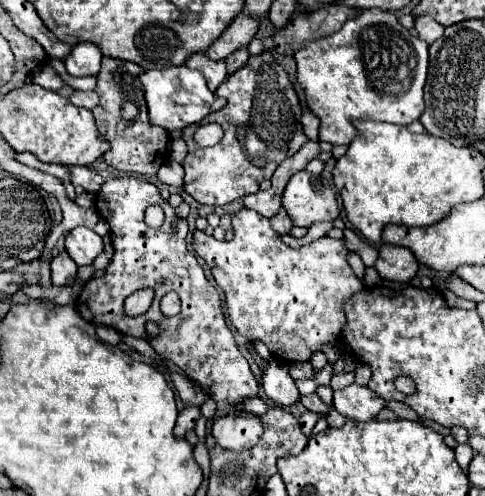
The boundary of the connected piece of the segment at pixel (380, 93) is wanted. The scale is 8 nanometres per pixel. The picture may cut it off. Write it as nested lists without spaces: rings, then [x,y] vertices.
[[[377,8],[363,10],[357,18],[351,18],[343,24],[343,28],[327,38],[309,42],[303,50],[295,54],[297,60],[297,80],[305,92],[305,100],[309,110],[319,118],[319,140],[335,144],[349,144],[357,132],[353,120],[381,120],[393,122],[399,126],[407,126],[417,120],[425,108],[423,104],[423,86],[427,78],[427,44],[423,40],[411,36],[407,28],[403,28],[393,12],[383,12]]]

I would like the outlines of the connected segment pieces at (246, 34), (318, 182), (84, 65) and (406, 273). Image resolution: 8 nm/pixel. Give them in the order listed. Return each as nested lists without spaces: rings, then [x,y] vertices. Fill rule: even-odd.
[[[239,14],[223,32],[223,36],[215,44],[211,44],[211,48],[205,54],[211,60],[225,60],[235,50],[247,46],[255,34],[257,34],[257,22],[247,14]]]
[[[305,170],[295,172],[285,186],[283,208],[291,222],[303,228],[339,218],[339,206],[331,184],[323,176],[313,176]]]
[[[79,42],[71,48],[69,56],[63,62],[71,76],[95,76],[101,68],[101,58],[103,56],[95,44]]]
[[[383,244],[379,248],[379,258],[375,262],[375,270],[381,278],[391,282],[409,282],[417,274],[419,262],[409,252],[409,248]]]

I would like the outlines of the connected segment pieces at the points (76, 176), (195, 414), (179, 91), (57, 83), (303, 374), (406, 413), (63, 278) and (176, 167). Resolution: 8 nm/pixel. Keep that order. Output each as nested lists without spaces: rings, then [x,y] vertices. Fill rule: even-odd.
[[[79,166],[79,168],[69,168],[71,170],[71,182],[73,184],[79,184],[83,186],[87,192],[93,192],[97,194],[105,182],[103,176],[99,176],[97,172],[93,172],[91,168],[85,168],[85,166]]]
[[[193,406],[193,408],[185,408],[185,410],[179,414],[177,424],[175,424],[175,430],[173,430],[175,438],[185,438],[185,434],[187,434],[189,430],[195,428],[195,422],[197,422],[199,416],[201,416],[201,412],[199,412],[197,406]]]
[[[169,66],[163,70],[149,70],[149,72],[141,74],[139,80],[143,84],[143,94],[145,94],[145,102],[147,102],[147,110],[149,110],[149,122],[165,128],[169,132],[183,130],[189,124],[197,124],[207,114],[221,110],[225,106],[225,100],[215,96],[207,88],[203,74],[195,72],[187,66]]]
[[[43,64],[41,68],[37,68],[33,74],[31,74],[31,80],[47,90],[59,90],[65,82],[55,74],[55,70],[49,66],[49,64]]]
[[[303,362],[303,364],[291,364],[289,372],[293,374],[295,380],[301,380],[301,378],[315,378],[317,370],[311,366],[311,362]]]
[[[389,402],[387,404],[387,408],[391,408],[399,418],[407,418],[407,420],[417,420],[417,414],[411,410],[411,408],[407,408],[407,404],[401,404],[401,402]]]
[[[61,252],[51,260],[51,282],[53,286],[71,286],[75,280],[77,266],[67,252]]]
[[[169,160],[167,164],[163,164],[163,168],[159,168],[159,174],[157,176],[167,186],[183,188],[183,166],[179,162]]]

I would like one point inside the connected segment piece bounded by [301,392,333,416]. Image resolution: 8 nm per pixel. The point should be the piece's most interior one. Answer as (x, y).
(313, 403)

